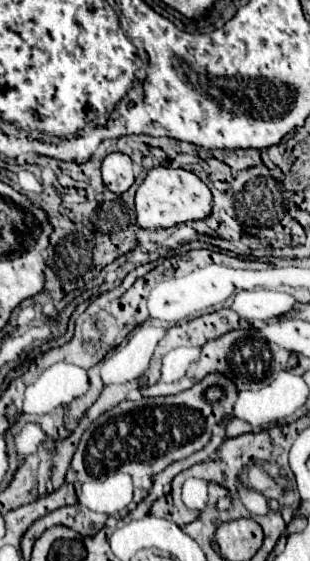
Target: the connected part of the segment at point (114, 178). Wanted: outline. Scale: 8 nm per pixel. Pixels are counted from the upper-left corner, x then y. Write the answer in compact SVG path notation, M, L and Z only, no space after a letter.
M111 152L103 160L103 182L113 194L123 194L133 186L133 162L125 154Z

